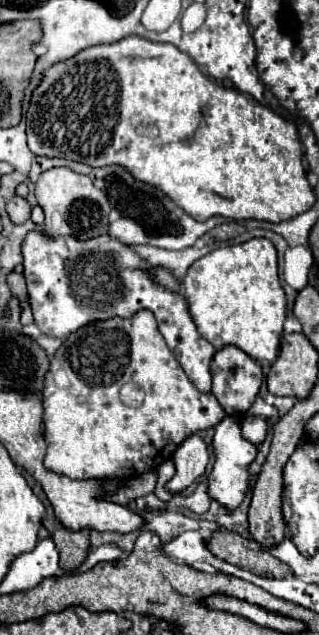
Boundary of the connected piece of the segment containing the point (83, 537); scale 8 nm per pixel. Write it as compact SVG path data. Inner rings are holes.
M22 472L22 476L28 480L28 484L32 486L34 494L38 494L44 500L46 514L44 514L42 524L50 532L50 536L52 536L52 540L54 540L54 544L56 544L56 548L60 552L60 566L64 570L76 570L84 562L84 558L88 554L88 548L90 548L90 530L82 528L78 532L72 532L72 530L64 528L58 522L58 518L54 516L54 510L52 510L50 502L44 498L40 484L36 484L36 480L28 472Z

